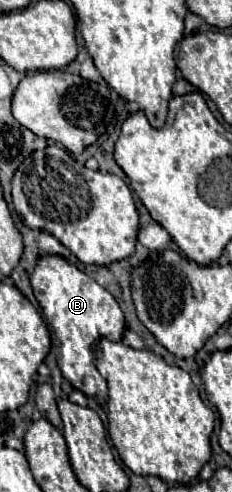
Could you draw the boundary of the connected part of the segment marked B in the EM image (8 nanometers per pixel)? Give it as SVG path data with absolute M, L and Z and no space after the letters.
M60 255L40 257L34 273L30 275L30 283L46 317L46 323L58 339L58 367L62 375L86 397L106 397L106 379L98 373L92 361L90 347L100 337L108 337L110 341L122 339L126 321L116 299L84 271L80 271L76 265L70 265Z

